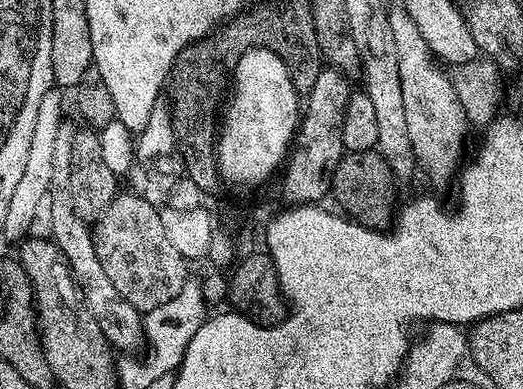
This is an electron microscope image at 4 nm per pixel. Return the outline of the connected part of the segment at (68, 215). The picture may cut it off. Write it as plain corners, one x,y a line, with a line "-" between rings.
73,125
61,126
57,127
56,148
52,151
52,184
50,185
49,196
52,200
52,232
50,238
58,246
58,251
66,257
66,265
70,267
70,275
74,277
80,288
88,312
92,312
96,324
100,324
100,332
104,332
104,336
110,341
111,347
115,351
132,352
128,350
134,350
138,345
141,347
144,342
143,315
136,308
132,308
132,304
128,304
128,300
124,300
124,296
120,296
120,292
116,292
112,280
108,280
108,275
104,273
104,267
100,265
100,256
96,256
91,227
84,220
80,220
80,216
76,216
76,212
72,208
70,203
70,161
72,160
72,140
74,139
75,127

